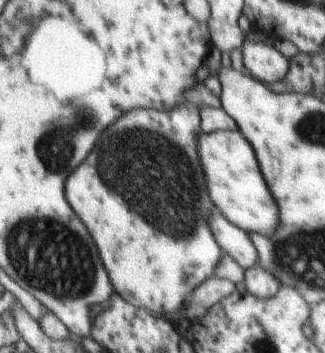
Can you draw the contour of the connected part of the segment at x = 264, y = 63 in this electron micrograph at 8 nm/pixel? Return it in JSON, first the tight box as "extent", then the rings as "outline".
{"extent":[241,41,287,85],"outline":[[[261,41],[243,42],[241,48],[242,66],[247,68],[251,77],[262,81],[264,85],[275,83],[284,78],[287,72],[287,60],[273,48]]]}

